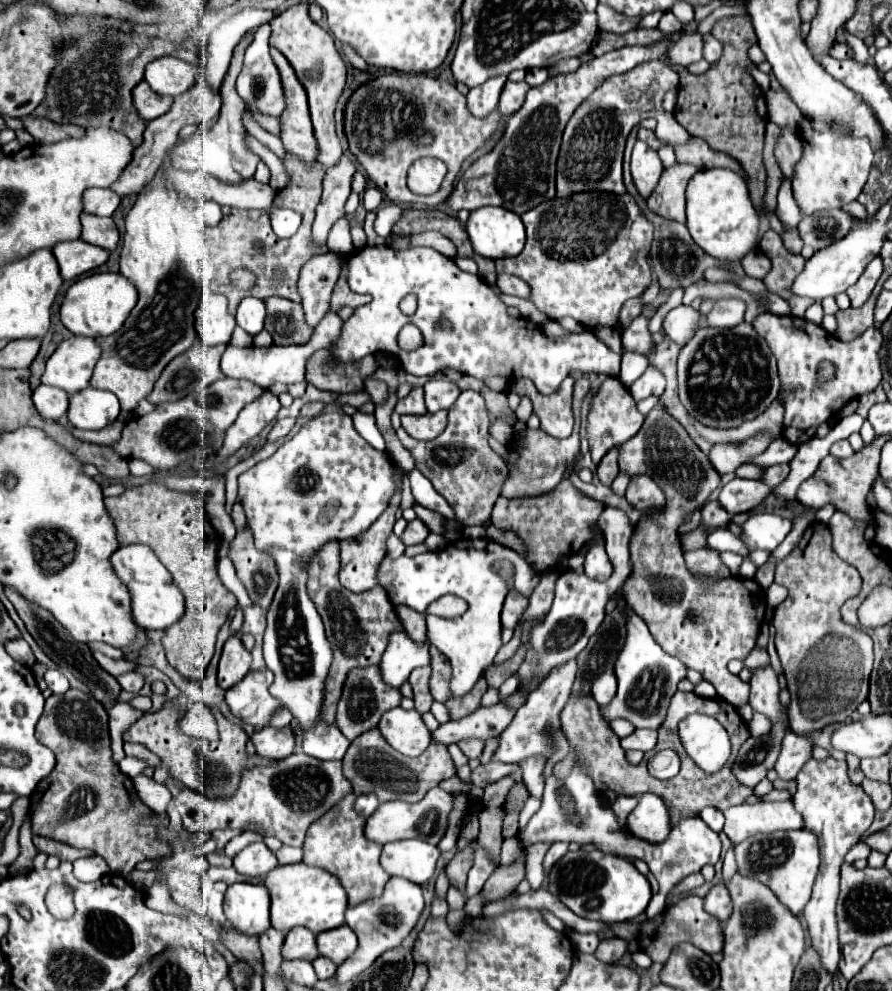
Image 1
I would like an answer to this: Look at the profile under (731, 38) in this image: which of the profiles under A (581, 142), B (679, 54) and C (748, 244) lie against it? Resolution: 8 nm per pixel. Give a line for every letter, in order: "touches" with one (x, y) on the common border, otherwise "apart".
A: touches (682, 125)
B: touches (678, 64)
C: touches (750, 193)

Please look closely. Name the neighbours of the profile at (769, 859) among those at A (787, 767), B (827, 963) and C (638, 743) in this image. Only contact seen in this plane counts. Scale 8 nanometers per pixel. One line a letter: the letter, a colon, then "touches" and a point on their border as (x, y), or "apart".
A: apart
B: touches (818, 867)
C: apart

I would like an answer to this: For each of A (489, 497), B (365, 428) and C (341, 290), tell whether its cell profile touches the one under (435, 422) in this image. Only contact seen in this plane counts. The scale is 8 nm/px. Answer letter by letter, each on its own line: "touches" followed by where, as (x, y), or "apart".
A: touches (430, 439)
B: apart
C: apart

